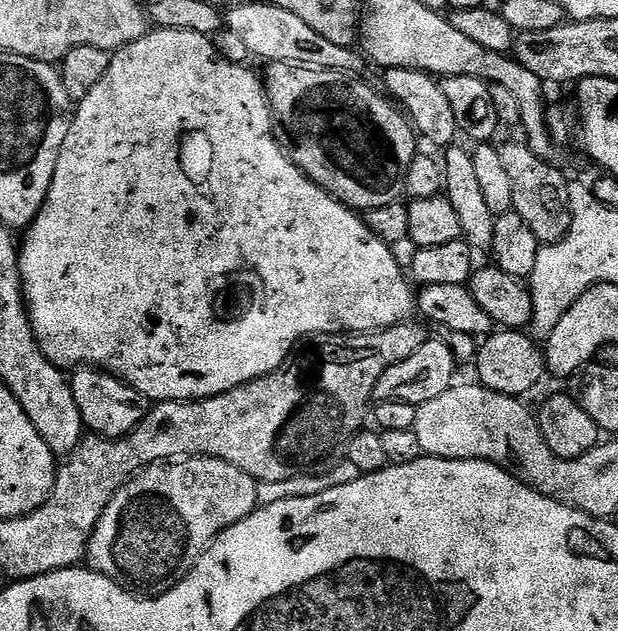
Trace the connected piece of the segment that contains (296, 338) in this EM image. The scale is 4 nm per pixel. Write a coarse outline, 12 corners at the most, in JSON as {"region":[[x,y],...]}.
{"region":[[154,28],[20,240],[57,368],[206,400],[407,273]]}

